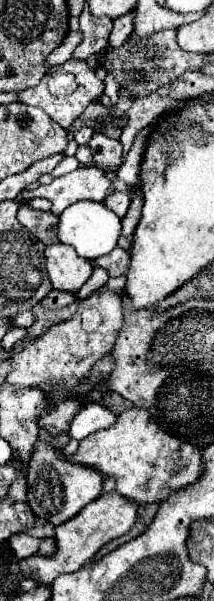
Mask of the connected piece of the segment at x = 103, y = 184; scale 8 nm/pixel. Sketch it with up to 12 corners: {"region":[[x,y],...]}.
{"region":[[89,165],[55,177],[21,199],[45,197],[61,215],[69,205],[103,201],[109,177]]}

